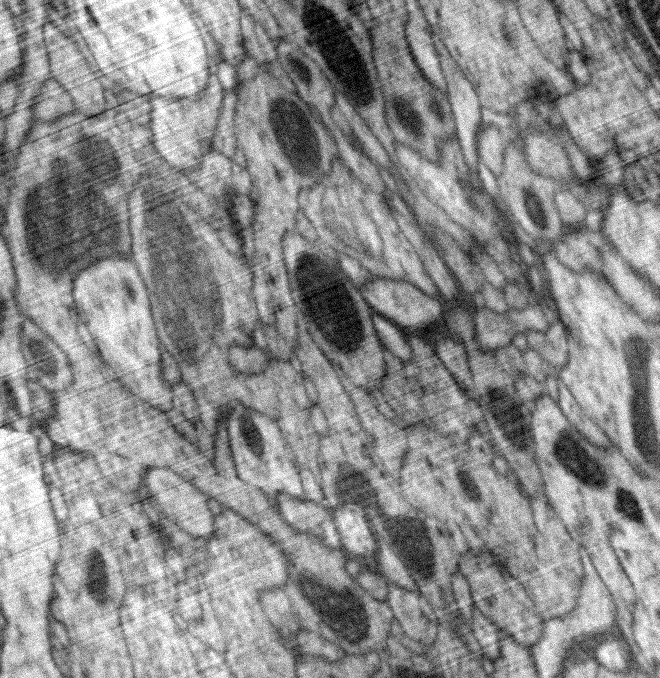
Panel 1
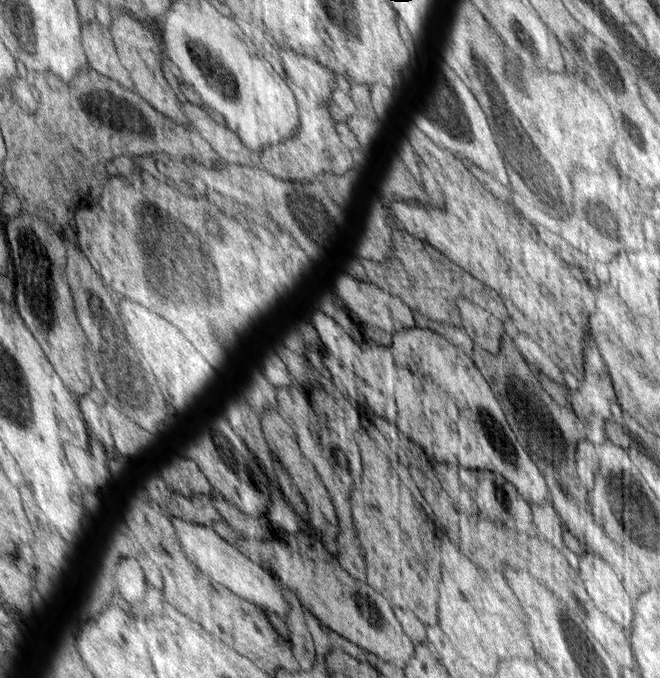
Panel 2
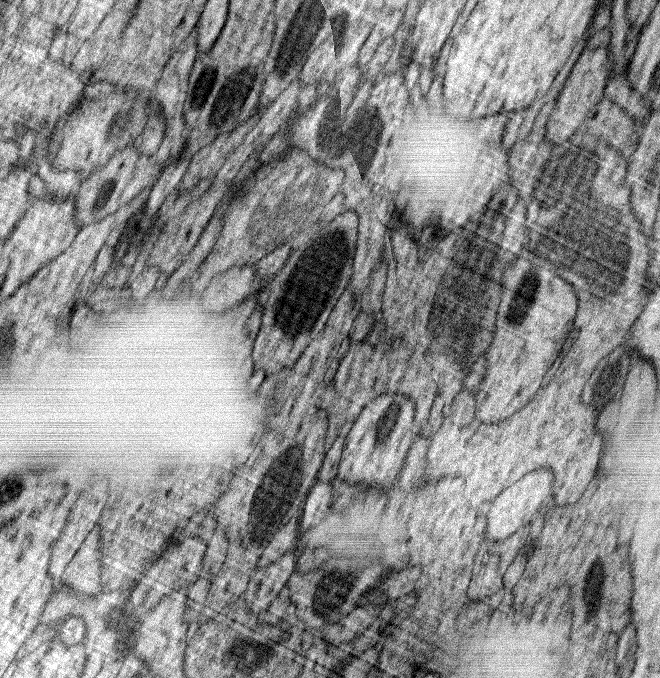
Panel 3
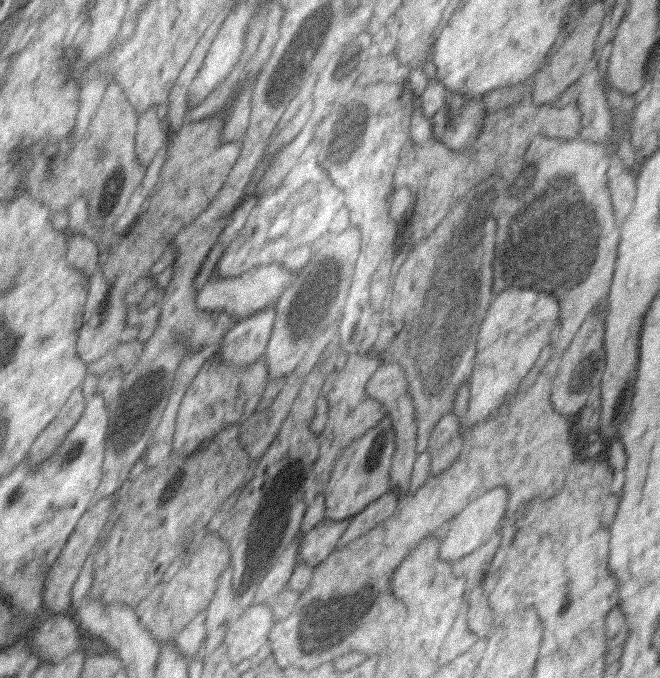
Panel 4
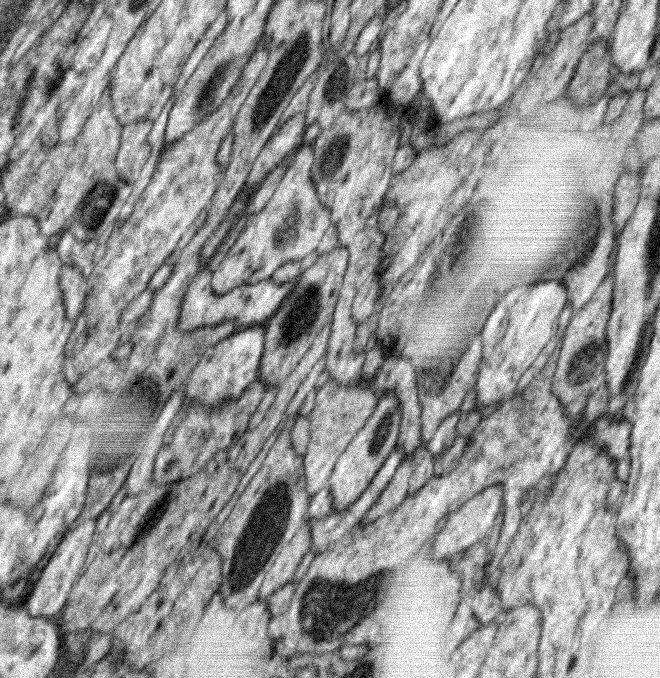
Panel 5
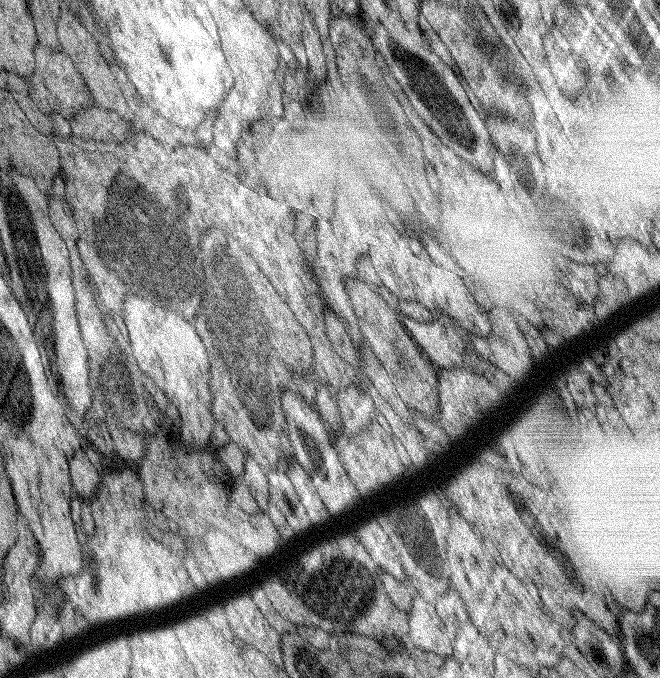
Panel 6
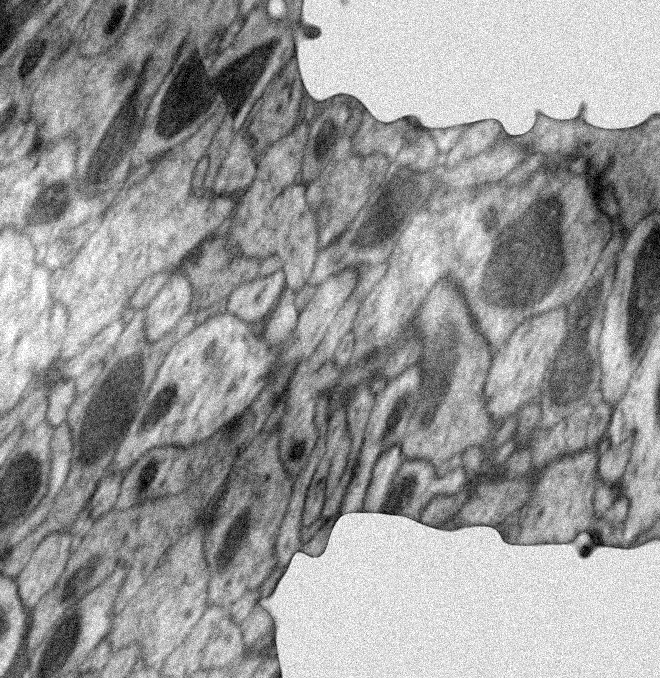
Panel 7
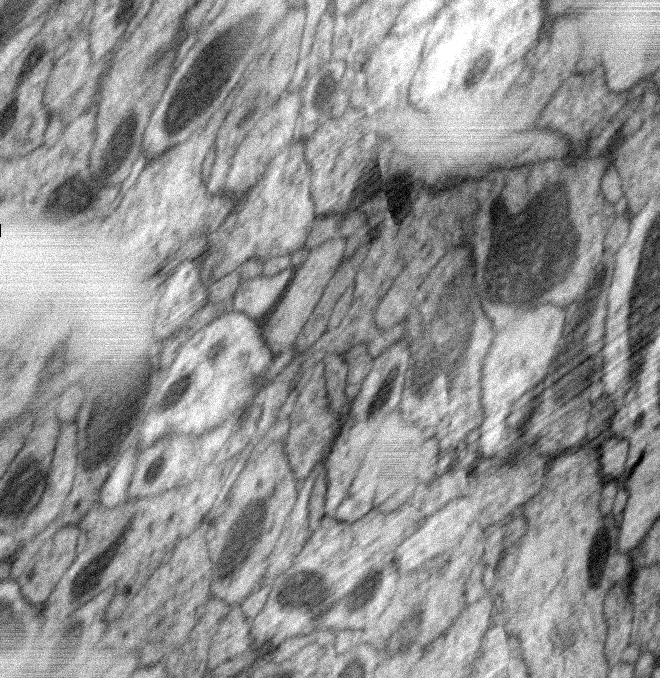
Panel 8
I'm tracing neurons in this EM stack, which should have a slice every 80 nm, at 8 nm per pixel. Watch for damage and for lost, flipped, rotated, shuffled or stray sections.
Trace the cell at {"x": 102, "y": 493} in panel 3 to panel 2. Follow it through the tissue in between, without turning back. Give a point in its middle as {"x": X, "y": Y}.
{"x": 609, "y": 598}

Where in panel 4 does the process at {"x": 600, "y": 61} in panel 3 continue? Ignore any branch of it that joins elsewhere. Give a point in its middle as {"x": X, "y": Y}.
{"x": 554, "y": 75}

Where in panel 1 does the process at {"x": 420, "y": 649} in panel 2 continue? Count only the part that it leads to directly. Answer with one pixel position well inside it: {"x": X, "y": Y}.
{"x": 422, "y": 624}

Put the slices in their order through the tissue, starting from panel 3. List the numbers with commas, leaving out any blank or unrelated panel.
3, 1, 4, 5, 6, 8, 7, 2

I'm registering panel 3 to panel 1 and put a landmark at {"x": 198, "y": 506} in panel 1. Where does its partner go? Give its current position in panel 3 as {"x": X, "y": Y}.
{"x": 485, "y": 521}

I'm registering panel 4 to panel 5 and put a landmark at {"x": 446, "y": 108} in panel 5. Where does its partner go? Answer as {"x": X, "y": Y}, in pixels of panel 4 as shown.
{"x": 454, "y": 94}

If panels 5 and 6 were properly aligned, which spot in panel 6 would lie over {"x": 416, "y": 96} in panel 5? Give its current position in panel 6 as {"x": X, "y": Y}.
{"x": 229, "y": 101}

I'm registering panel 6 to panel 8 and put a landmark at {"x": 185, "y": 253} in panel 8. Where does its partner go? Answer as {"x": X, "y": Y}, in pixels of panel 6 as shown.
{"x": 510, "y": 303}

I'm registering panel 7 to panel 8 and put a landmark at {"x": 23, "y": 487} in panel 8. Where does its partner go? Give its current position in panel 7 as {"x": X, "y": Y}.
{"x": 21, "y": 483}

